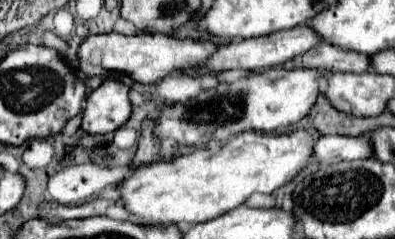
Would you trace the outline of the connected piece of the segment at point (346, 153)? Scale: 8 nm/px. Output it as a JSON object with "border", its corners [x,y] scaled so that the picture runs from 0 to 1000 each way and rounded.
{"border":[[[815,565],[795,607],[795,665],[815,682],[861,682],[942,657],[942,598],[932,573],[876,565]]]}

